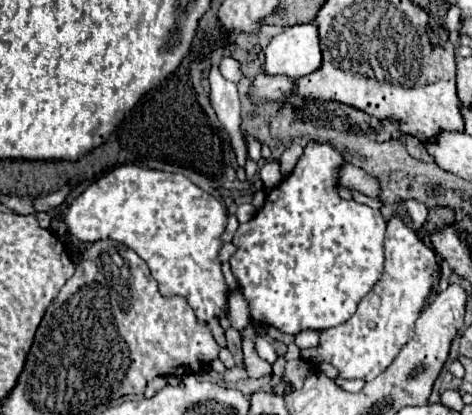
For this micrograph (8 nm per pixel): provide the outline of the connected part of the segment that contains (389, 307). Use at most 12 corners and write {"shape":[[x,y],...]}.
{"shape":[[402,215],[380,281],[302,349],[338,379],[378,377],[414,337],[440,273]]}

